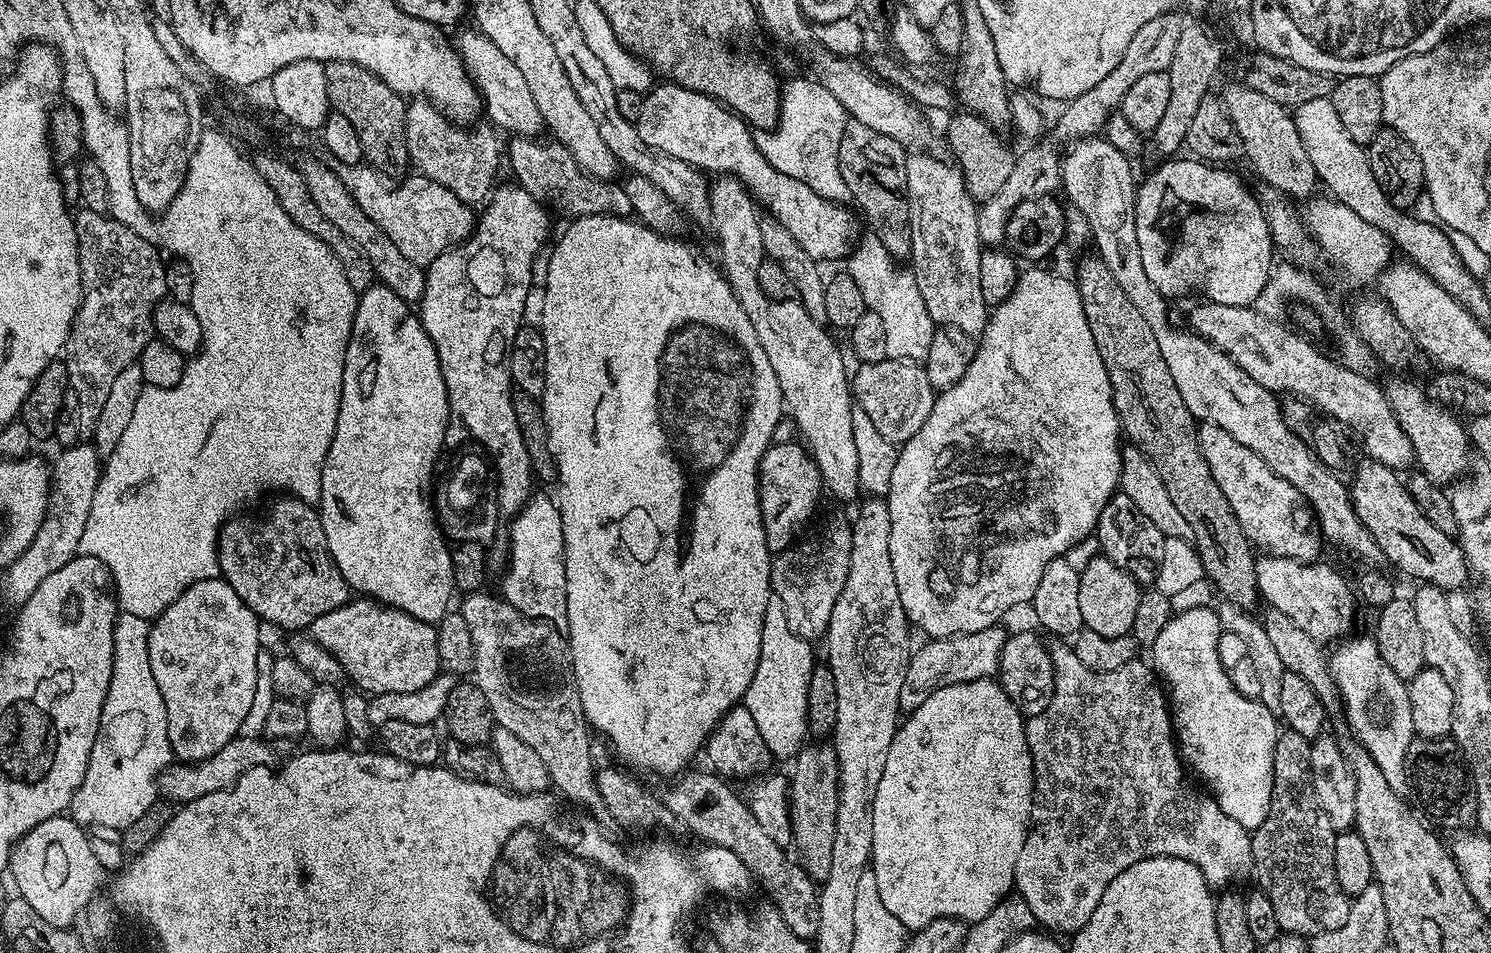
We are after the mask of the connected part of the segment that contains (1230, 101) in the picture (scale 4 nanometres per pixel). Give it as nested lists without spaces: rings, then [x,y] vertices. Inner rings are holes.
[[[1242,82],[1226,85],[1222,99],[1226,114],[1230,122],[1234,122],[1234,130],[1238,130],[1238,138],[1244,143],[1243,155],[1246,160],[1248,156],[1253,170],[1261,176],[1259,179],[1285,197],[1311,197],[1318,188],[1318,179],[1298,136],[1293,113],[1283,104],[1274,102],[1274,98],[1266,98],[1266,94],[1258,94],[1258,90],[1250,90],[1250,86]]]

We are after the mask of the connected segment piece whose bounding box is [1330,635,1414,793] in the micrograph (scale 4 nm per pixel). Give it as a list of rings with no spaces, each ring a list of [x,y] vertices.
[[[1371,635],[1355,636],[1337,643],[1336,653],[1331,653],[1330,656],[1332,677],[1336,683],[1336,690],[1340,694],[1342,716],[1343,719],[1348,719],[1353,732],[1351,735],[1356,743],[1367,750],[1370,758],[1374,758],[1374,762],[1378,762],[1378,770],[1386,774],[1386,782],[1390,782],[1390,786],[1396,792],[1403,793],[1406,788],[1406,761],[1414,741],[1414,720],[1410,718],[1408,685],[1405,680],[1398,678],[1398,674],[1394,674],[1394,670],[1390,670],[1390,666],[1386,666],[1376,641]]]

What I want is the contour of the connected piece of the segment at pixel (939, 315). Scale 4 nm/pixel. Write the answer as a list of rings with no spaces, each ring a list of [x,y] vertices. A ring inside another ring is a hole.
[[[925,152],[909,153],[906,164],[911,222],[910,267],[933,323],[978,336],[990,315],[979,281],[983,252],[978,238],[979,209],[965,188],[959,169]]]

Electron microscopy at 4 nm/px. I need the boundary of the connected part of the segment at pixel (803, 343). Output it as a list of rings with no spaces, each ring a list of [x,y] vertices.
[[[720,174],[711,181],[710,189],[710,210],[712,214],[712,222],[710,225],[710,230],[716,234],[716,240],[720,243],[720,260],[718,259],[719,267],[722,269],[725,278],[730,282],[730,286],[734,290],[734,294],[738,298],[738,302],[742,302],[742,310],[746,310],[746,315],[750,317],[750,323],[753,324],[754,330],[758,334],[758,342],[762,342],[762,350],[764,351],[764,356],[770,358],[770,366],[774,366],[774,374],[778,374],[778,386],[782,390],[784,395],[784,406],[787,415],[790,417],[792,415],[792,420],[796,423],[796,428],[801,432],[804,437],[802,437],[803,443],[806,445],[809,452],[812,453],[812,459],[816,461],[818,470],[820,471],[820,479],[822,481],[823,487],[828,488],[837,496],[840,500],[852,500],[857,499],[856,492],[861,491],[861,486],[859,482],[859,466],[858,466],[858,449],[855,446],[854,440],[854,426],[852,425],[852,411],[854,409],[854,397],[850,387],[850,377],[847,374],[842,362],[842,354],[840,353],[841,345],[839,343],[835,344],[832,341],[833,333],[829,331],[827,327],[823,324],[819,324],[814,319],[810,318],[803,306],[795,301],[775,301],[774,298],[767,297],[763,293],[762,286],[758,282],[758,270],[761,269],[762,262],[766,259],[765,251],[762,242],[762,233],[760,227],[761,213],[758,211],[758,205],[752,198],[752,193],[749,192],[747,186],[738,179],[737,176],[730,176],[727,174]]]

